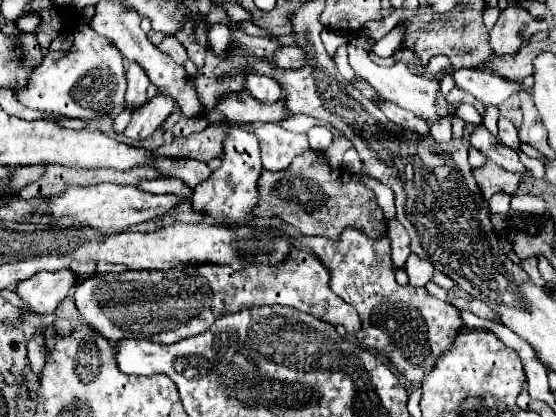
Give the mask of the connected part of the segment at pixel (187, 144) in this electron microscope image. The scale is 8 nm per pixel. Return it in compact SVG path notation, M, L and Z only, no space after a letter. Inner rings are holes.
M218 120L212 122L204 132L196 132L190 136L182 136L182 138L172 138L172 142L166 142L160 146L158 154L164 156L190 156L196 160L212 160L212 158L222 158L222 146L226 140L226 134L230 132L230 128L242 128L248 132L254 132L252 124L232 124L230 120Z

